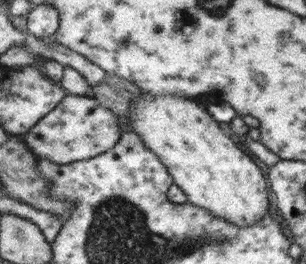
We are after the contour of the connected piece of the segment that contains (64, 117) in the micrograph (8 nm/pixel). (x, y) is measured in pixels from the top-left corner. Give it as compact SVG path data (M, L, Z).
M67 95L49 115L41 119L28 134L22 135L29 151L39 158L59 165L67 165L105 154L120 142L121 129L118 117L97 100L77 95Z

